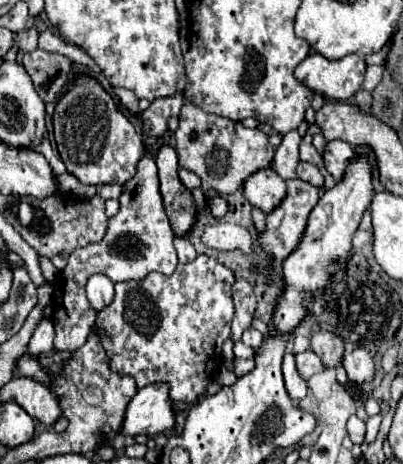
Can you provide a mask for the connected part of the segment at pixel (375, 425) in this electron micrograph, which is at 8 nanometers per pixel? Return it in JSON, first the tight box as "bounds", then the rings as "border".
{"bounds":[364,412,384,444],"border":[[[380,412],[380,414],[372,416],[372,418],[366,422],[366,438],[364,438],[364,442],[366,442],[366,444],[374,442],[374,438],[376,438],[376,434],[378,434],[378,428],[380,428],[382,418],[384,418],[384,414]]]}

